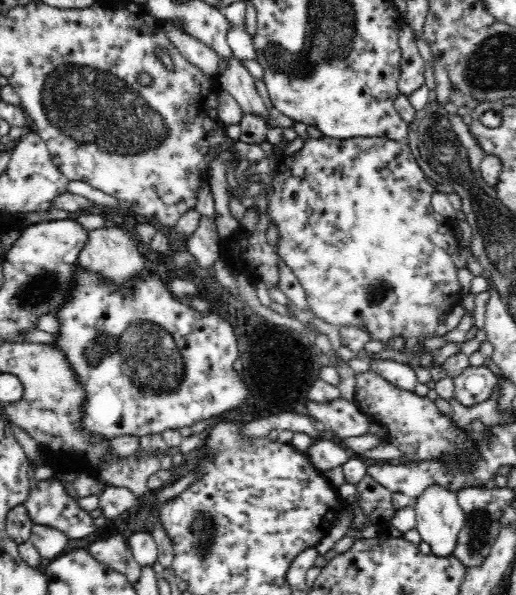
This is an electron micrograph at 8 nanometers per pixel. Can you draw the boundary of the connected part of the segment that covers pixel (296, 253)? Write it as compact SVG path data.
M323 136L321 139L310 138L294 157L284 156L276 169L271 191L266 191L269 202L268 217L271 218L280 235L278 255L291 268L291 272L295 274L299 284L303 287L308 301L308 309L337 328L345 326L365 328L369 332L371 340L381 342L384 349L389 347L392 339L402 337L404 346L397 351L409 354L407 364L413 370L439 366L434 361L434 355L438 349L427 350L423 342L436 336L435 332L439 324L459 303L462 295L461 285L458 281L459 269L453 263L453 253L457 251L460 244L453 238L451 221L433 210L430 200L436 189L427 183L425 177L426 174L419 168L406 140L392 141L381 137L353 137L353 139L339 140Z

